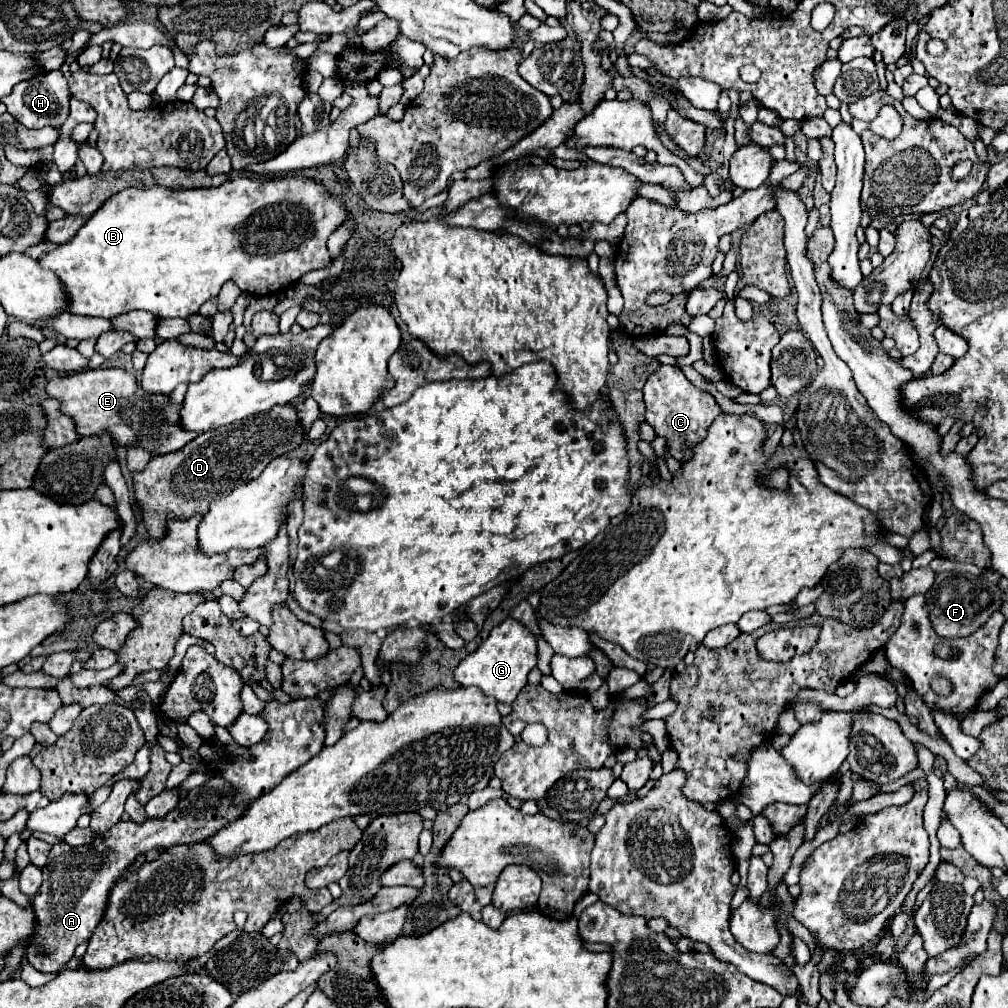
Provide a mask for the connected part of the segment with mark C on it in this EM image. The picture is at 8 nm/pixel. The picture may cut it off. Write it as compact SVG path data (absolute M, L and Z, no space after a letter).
M660 364L644 384L644 404L646 404L646 422L656 430L658 436L664 436L670 444L670 454L684 462L690 458L690 452L684 452L688 446L700 442L712 424L712 420L722 412L718 402L704 390L696 388L680 368Z

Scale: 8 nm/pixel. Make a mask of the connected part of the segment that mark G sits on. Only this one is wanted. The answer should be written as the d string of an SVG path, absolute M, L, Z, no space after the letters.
M506 618L500 626L492 628L490 636L478 646L476 652L466 656L454 670L454 678L460 686L476 686L486 696L496 698L502 704L512 704L520 690L526 686L528 672L536 666L536 638L518 620Z

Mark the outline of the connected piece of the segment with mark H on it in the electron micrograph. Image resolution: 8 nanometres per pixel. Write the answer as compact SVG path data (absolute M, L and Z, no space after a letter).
M60 70L46 72L42 76L36 76L32 80L24 80L14 86L14 92L2 100L8 106L8 112L14 114L14 118L24 124L26 128L44 128L54 126L60 128L64 120L70 114L70 92L68 82Z

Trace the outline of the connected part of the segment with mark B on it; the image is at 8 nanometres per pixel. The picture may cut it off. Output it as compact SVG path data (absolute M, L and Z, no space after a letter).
M280 174L274 180L266 180L266 178L256 180L256 178L248 178L248 176L236 176L218 188L198 188L198 190L170 190L170 188L162 188L162 186L152 186L152 188L142 188L142 190L126 188L126 190L120 190L118 194L110 196L68 242L42 254L38 258L38 264L44 270L52 270L58 276L58 280L62 282L64 292L66 292L66 300L68 300L66 308L72 310L72 314L112 318L116 314L124 314L124 312L132 312L132 310L146 310L160 318L186 318L188 314L198 312L198 308L208 298L218 296L218 292L226 280L236 282L238 288L250 296L268 296L268 294L286 290L290 284L298 282L306 272L328 266L330 256L326 250L326 240L346 220L346 214L348 214L348 210L342 206L340 198L334 198L318 182L298 176L298 174Z

